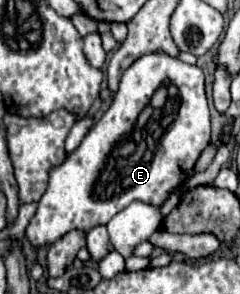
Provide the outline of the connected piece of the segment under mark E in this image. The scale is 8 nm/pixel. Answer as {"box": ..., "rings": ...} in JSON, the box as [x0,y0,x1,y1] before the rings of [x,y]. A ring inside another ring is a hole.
{"box":[26,54,210,246],"rings":[[[146,54],[138,58],[120,80],[120,88],[106,114],[90,128],[76,152],[68,154],[66,162],[52,168],[50,182],[44,196],[38,202],[38,210],[28,224],[26,236],[34,246],[52,244],[62,238],[70,228],[82,228],[88,232],[98,224],[108,224],[108,220],[118,214],[132,200],[142,200],[150,204],[164,204],[168,192],[176,188],[184,174],[186,178],[194,172],[194,164],[202,150],[210,144],[210,110],[204,90],[204,72],[198,66],[190,66],[168,54]],[[156,92],[164,94],[164,104],[154,104]]]}

